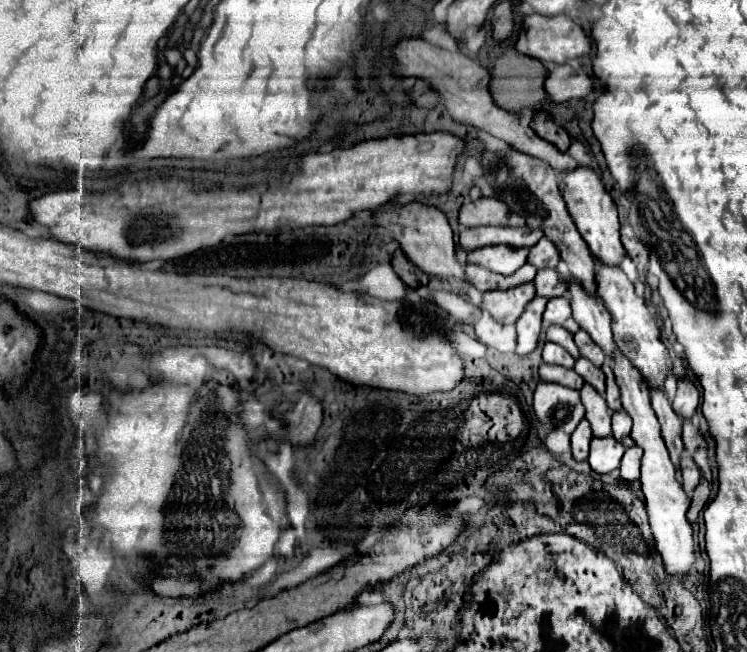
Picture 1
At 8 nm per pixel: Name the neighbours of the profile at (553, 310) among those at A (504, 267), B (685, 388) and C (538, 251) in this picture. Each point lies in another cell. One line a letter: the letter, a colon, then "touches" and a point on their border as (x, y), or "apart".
A: apart
B: apart
C: apart

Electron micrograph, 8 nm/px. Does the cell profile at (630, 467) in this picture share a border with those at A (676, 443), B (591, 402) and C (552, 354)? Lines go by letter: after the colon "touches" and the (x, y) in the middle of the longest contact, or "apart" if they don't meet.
A: apart
B: apart
C: apart

